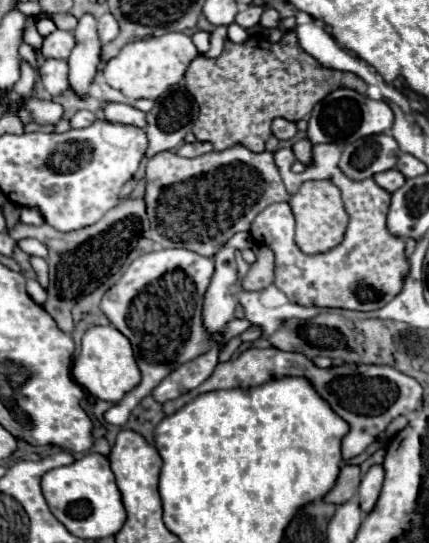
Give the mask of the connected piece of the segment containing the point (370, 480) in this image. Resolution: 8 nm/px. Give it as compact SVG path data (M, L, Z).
M371 466L371 470L361 480L359 494L357 494L357 502L359 502L359 506L365 514L369 514L375 508L381 486L383 486L383 468L381 466Z

